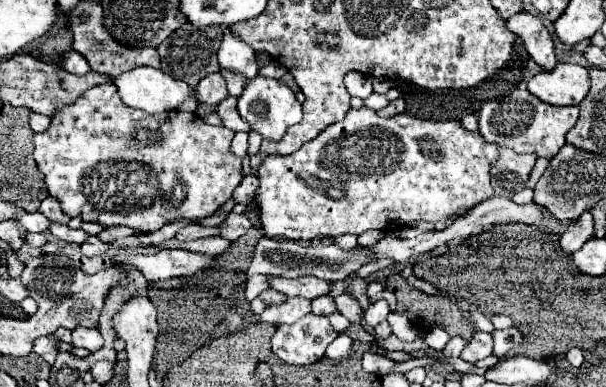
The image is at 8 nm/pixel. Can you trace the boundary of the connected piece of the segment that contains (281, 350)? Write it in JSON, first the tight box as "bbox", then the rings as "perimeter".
{"bbox":[273,313,337,365],"perimeter":[[[309,313],[291,325],[277,327],[273,335],[273,353],[291,365],[311,365],[323,357],[325,347],[337,335],[327,317]]]}

